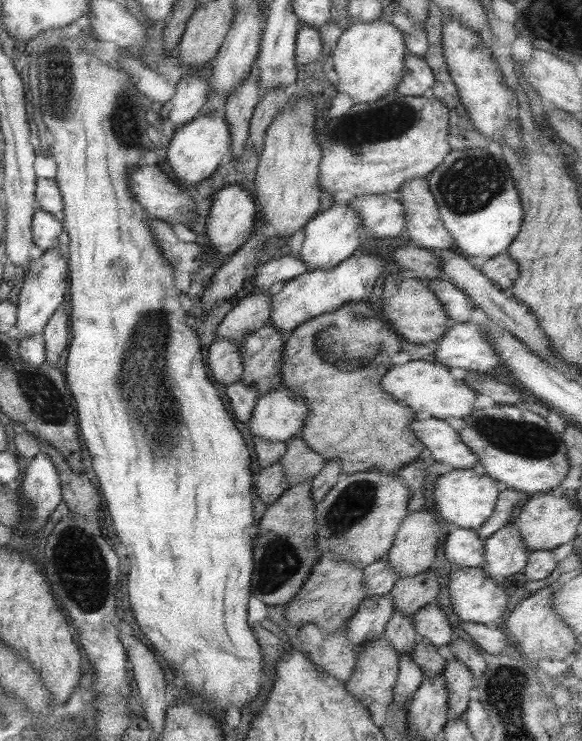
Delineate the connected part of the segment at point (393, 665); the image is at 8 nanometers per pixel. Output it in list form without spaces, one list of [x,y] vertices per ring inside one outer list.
[[[379,635],[377,639],[371,639],[359,647],[356,652],[356,662],[347,681],[343,682],[347,693],[355,697],[359,703],[367,709],[371,700],[381,706],[387,707],[393,698],[393,684],[398,672],[398,656],[395,649],[389,645],[389,641]]]

